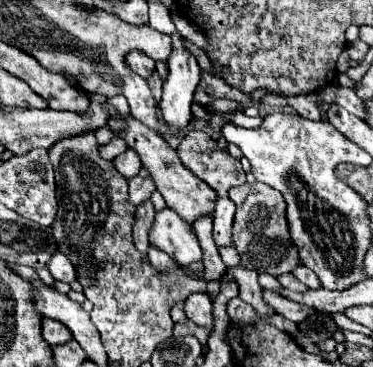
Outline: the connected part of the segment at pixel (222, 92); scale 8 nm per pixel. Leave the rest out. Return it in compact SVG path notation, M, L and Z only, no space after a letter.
M202 71L202 81L196 89L196 95L194 99L200 101L202 105L206 105L210 99L218 99L218 97L224 97L224 99L234 99L242 105L250 105L250 103L255 102L254 99L248 99L246 93L238 91L236 87L230 87L228 83L224 83L220 77L214 77L206 71Z

